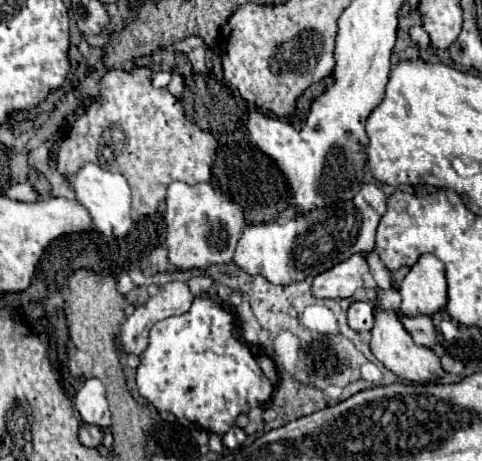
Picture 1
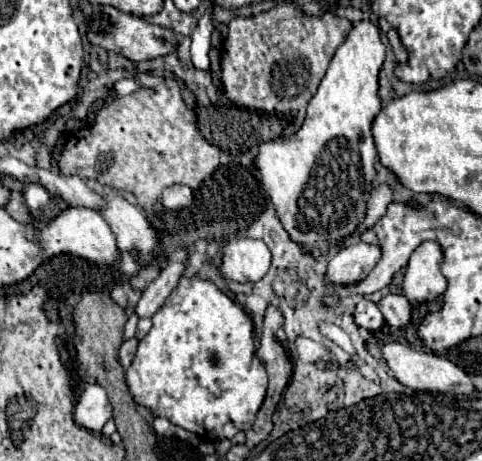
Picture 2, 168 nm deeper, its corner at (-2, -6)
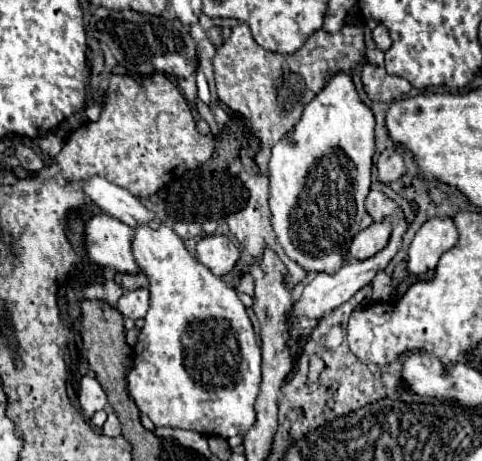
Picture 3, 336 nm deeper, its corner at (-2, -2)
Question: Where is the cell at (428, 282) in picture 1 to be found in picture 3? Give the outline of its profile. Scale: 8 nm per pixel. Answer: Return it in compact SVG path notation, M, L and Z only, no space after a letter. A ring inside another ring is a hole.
M429 218L417 230L409 246L409 270L413 274L425 274L433 270L447 250L451 250L459 240L453 218Z

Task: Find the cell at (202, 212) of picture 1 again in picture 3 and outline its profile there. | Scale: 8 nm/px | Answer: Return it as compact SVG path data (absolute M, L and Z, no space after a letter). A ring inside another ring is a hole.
M131 290L131 292L125 292L119 300L117 300L117 310L125 316L125 318L131 318L131 320L137 320L137 318L143 318L145 312L149 310L149 290Z

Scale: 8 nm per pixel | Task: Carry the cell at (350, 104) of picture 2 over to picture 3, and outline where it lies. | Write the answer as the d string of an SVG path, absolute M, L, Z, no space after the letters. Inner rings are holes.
M335 74L327 86L305 106L299 124L273 146L269 160L269 206L277 240L285 254L307 272L335 274L345 264L351 240L365 216L365 198L371 186L371 158L375 152L373 112L359 100L351 78Z

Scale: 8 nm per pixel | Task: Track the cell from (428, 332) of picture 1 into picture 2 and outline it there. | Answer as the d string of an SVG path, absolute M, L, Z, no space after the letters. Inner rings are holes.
M387 294L379 302L379 310L391 328L403 328L411 322L411 304L407 302L405 296Z

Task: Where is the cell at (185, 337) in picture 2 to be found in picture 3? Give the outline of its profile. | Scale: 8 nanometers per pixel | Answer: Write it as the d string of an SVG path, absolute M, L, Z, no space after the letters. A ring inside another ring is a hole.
M161 224L159 230L151 230L147 226L137 226L135 228L135 240L133 240L133 254L135 260L139 264L139 268L143 270L143 274L149 278L149 294L151 294L151 304L149 304L149 312L145 316L145 326L141 328L139 334L139 342L133 348L133 360L135 366L127 376L129 382L129 394L133 396L137 408L147 414L151 418L151 422L155 426L165 426L165 428L183 428L183 430L195 430L199 434L217 434L221 438L231 438L231 436L243 436L255 420L255 410L253 404L257 400L259 394L259 386L261 386L261 348L257 346L257 338L255 338L255 330L251 326L251 320L245 312L243 302L239 300L237 292L233 288L229 288L221 278L217 278L209 268L205 268L203 264L199 264L185 248L183 240L175 234L173 228Z

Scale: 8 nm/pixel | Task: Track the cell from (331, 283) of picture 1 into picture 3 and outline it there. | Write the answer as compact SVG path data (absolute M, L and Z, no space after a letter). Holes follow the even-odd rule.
M385 218L381 222L373 222L369 228L361 230L351 246L349 246L349 252L347 252L347 260L349 258L359 258L359 260L365 260L373 254L377 254L379 250L383 250L389 242L389 236L391 236L391 230L393 230L393 224Z

